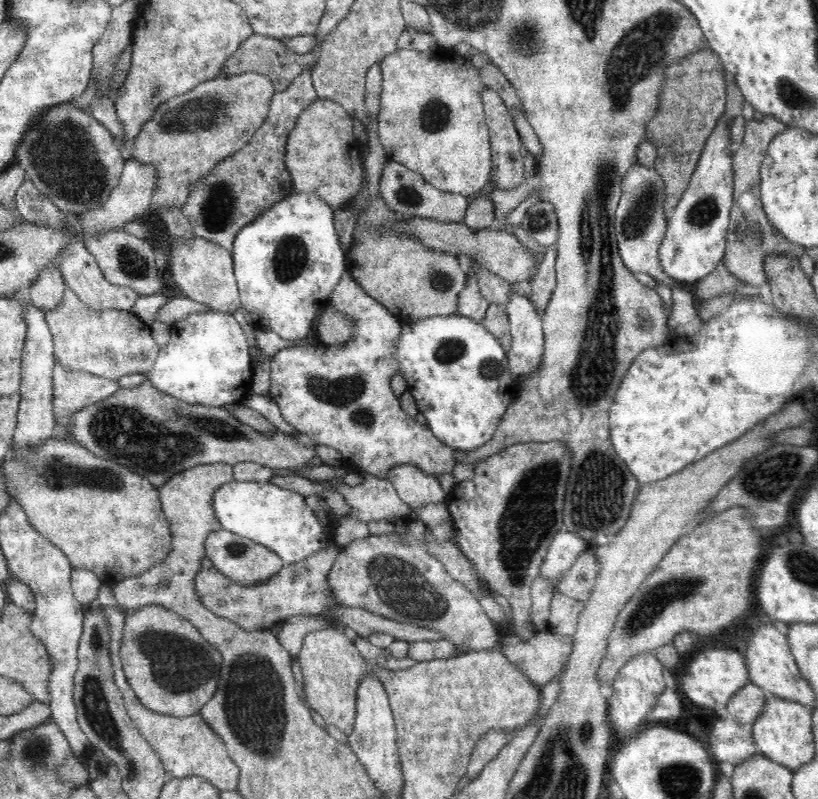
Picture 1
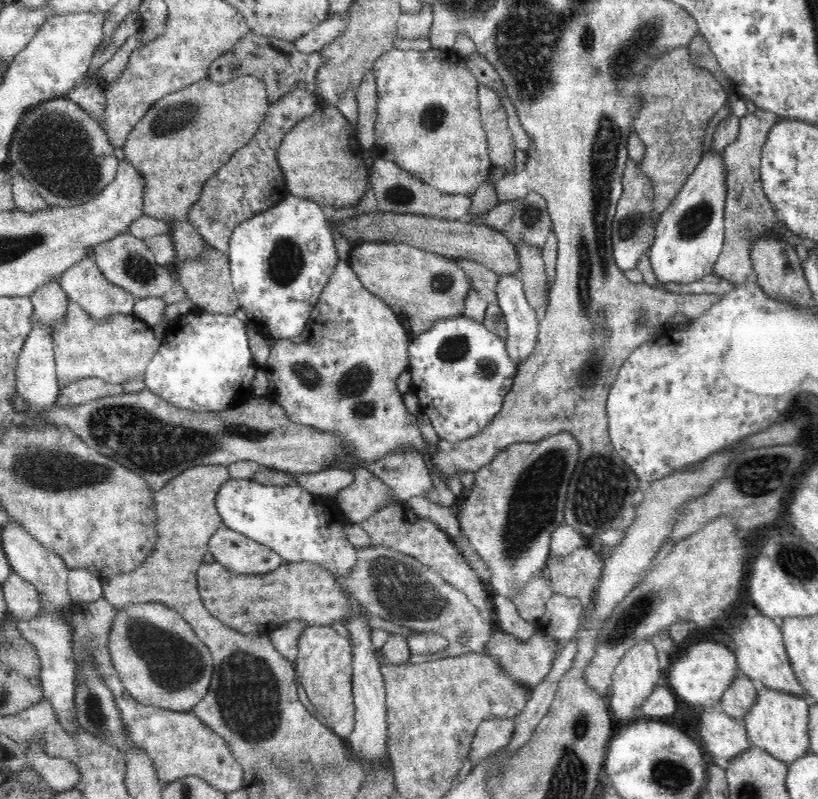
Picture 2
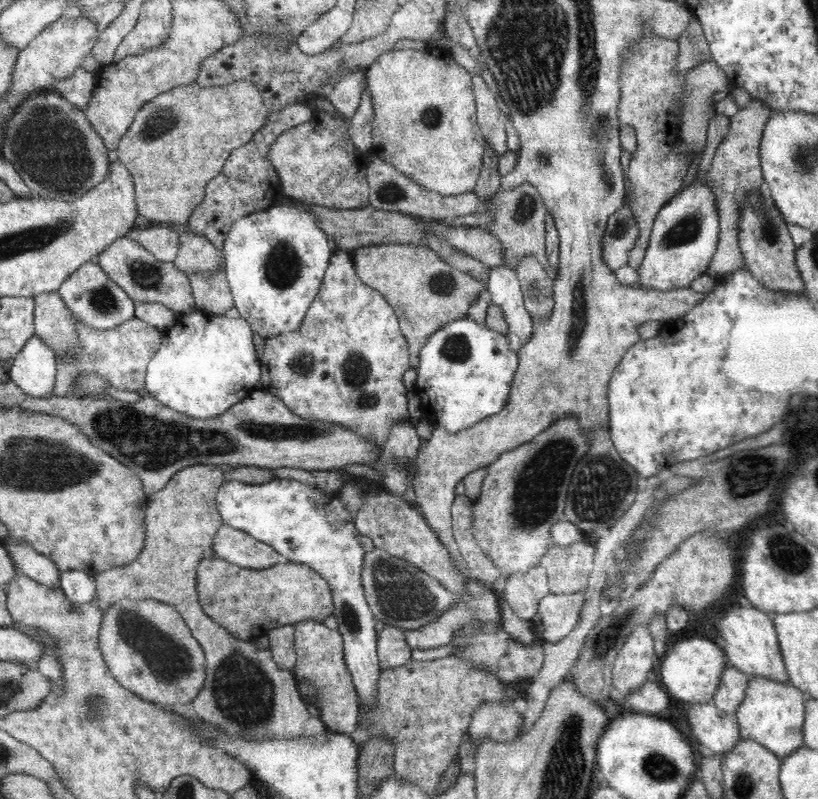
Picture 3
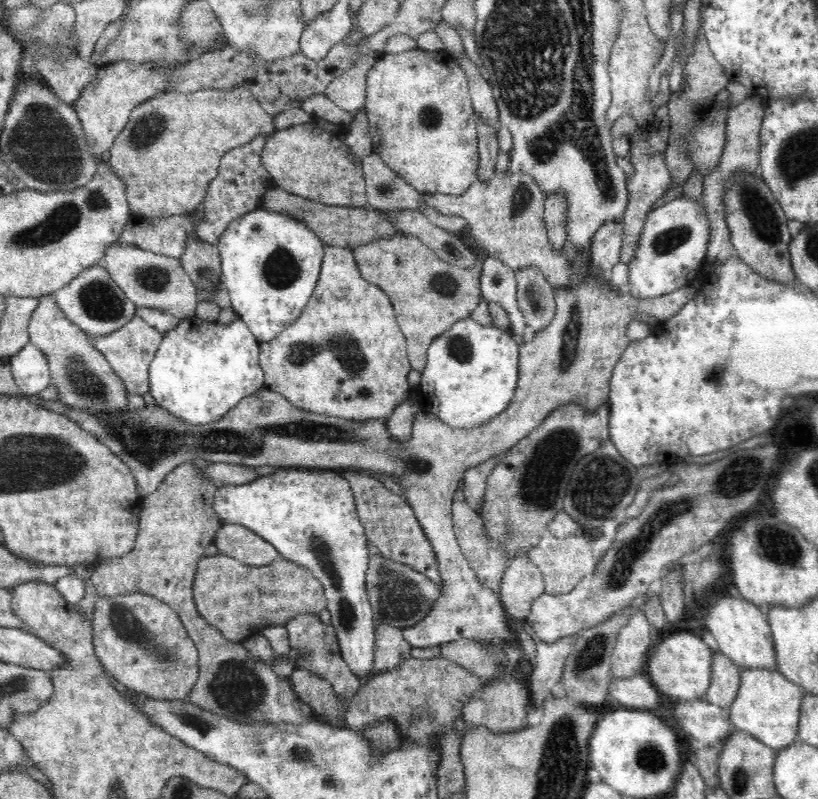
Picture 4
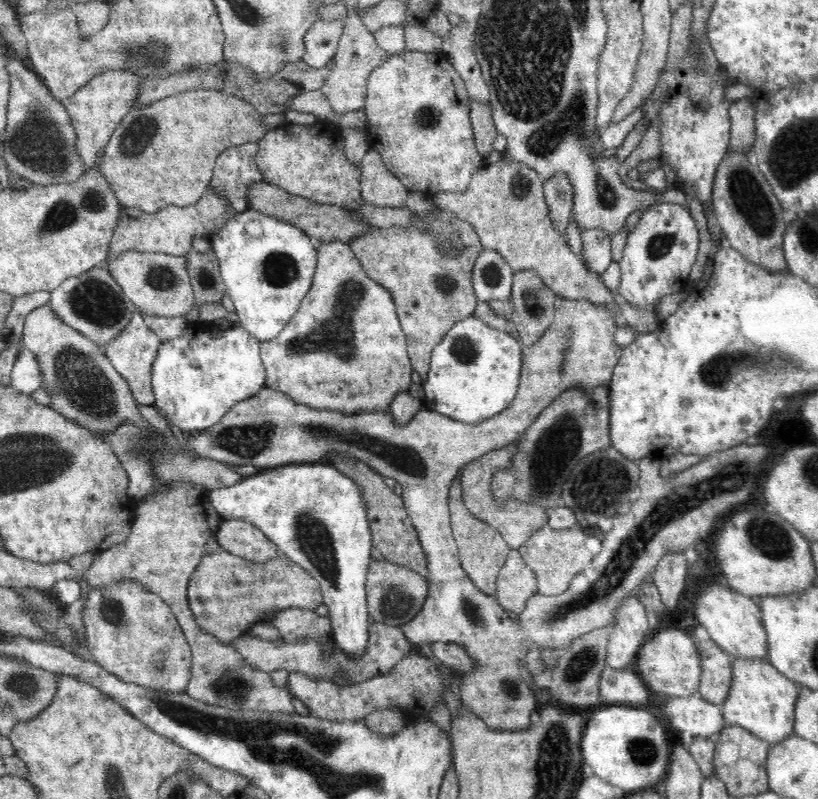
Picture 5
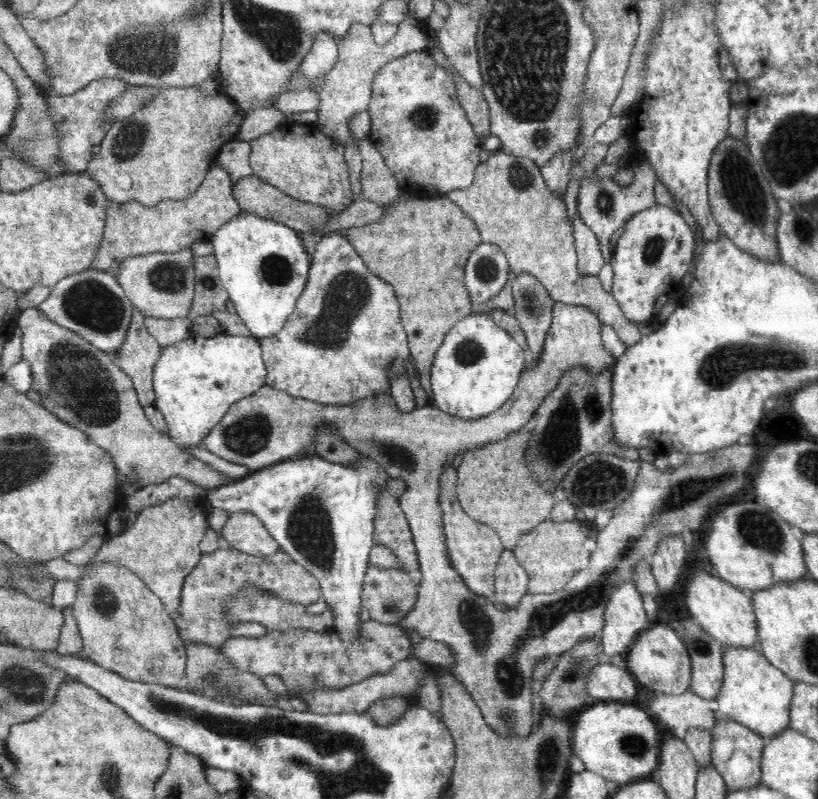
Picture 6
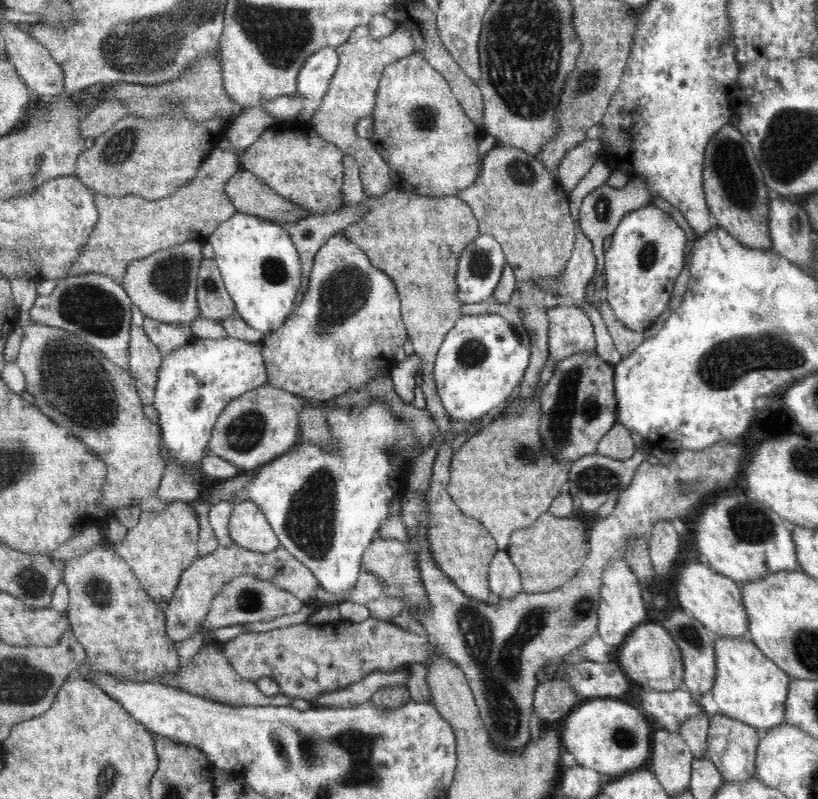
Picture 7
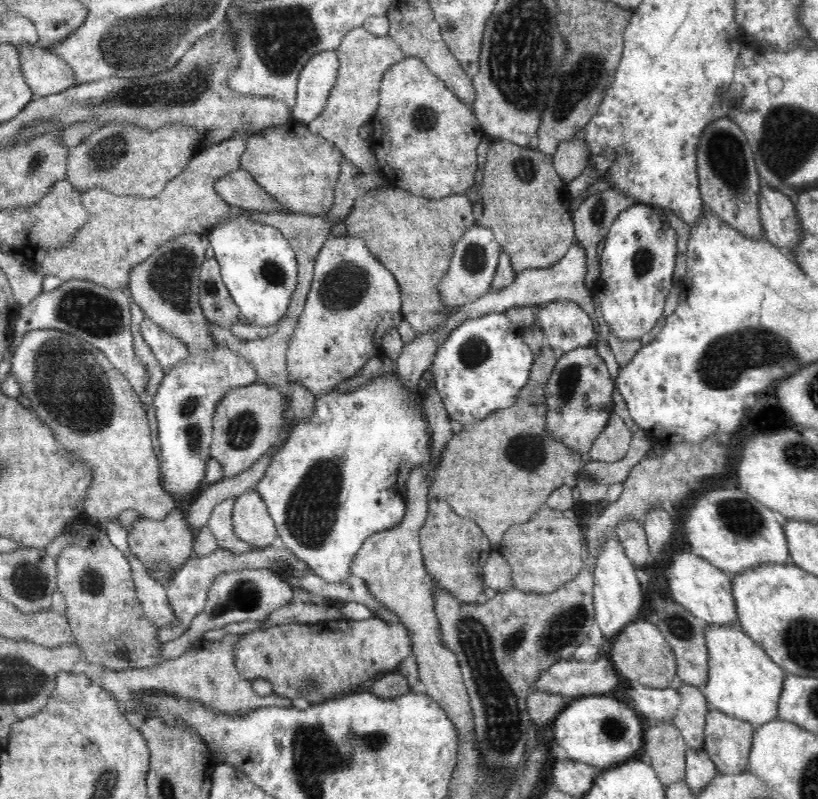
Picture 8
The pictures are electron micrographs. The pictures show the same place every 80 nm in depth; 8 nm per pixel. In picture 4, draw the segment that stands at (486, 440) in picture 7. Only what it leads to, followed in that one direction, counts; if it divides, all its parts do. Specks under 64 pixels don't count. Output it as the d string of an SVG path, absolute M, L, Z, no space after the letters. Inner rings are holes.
M528 265L515 274L519 310L526 325L540 332L550 325L555 316L554 290L544 273L534 265ZM492 456L492 458L488 458L486 462L468 468L464 473L463 493L465 494L466 501L468 501L468 505L476 512L480 512L481 508L485 505L483 504L483 498L485 495L487 478L498 463L499 456Z

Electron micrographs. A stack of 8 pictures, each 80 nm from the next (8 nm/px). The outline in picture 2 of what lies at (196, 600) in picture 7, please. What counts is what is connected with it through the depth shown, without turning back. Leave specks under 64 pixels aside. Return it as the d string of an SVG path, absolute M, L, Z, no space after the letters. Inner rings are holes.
M218 562L203 563L197 572L197 579L199 593L208 612L225 625L245 635L248 633L270 635L279 626L296 620L312 626L331 626L332 622L344 624L348 618L353 618L350 613L352 610L350 601L341 592L341 587L334 579L334 575L324 566L318 566L316 562L284 562L277 570L266 574L236 574L224 569L224 566Z

